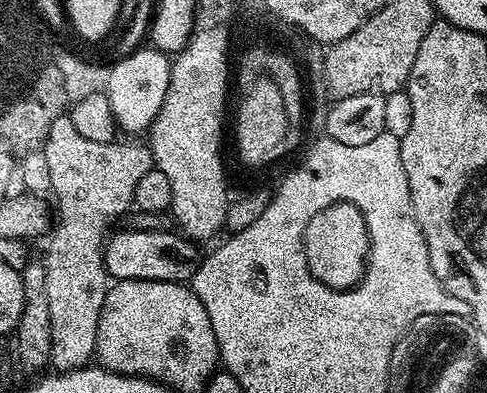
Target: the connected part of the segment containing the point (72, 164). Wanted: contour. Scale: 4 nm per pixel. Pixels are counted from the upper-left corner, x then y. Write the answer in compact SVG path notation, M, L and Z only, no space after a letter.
M62 114L59 118L53 121L48 137L45 139L44 144L41 149L44 153L44 160L47 161L47 171L48 171L48 181L50 192L53 191L55 199L57 201L57 211L55 207L55 213L59 215L59 219L54 222L52 231L48 236L49 243L45 253L43 253L43 260L45 262L45 278L46 278L46 290L48 294L49 302L49 313L51 314L51 349L50 349L50 366L56 372L62 371L74 371L75 368L81 368L86 366L93 358L97 347L97 335L98 335L98 323L99 317L102 313L102 307L105 304L106 293L110 286L110 278L108 271L104 264L104 244L105 236L107 230L105 231L107 225L115 217L119 216L121 213L125 212L127 207L131 207L133 203L135 185L139 183L139 178L143 177L144 173L154 170L154 155L151 153L151 149L148 144L142 143L120 143L120 141L114 142L101 142L88 140L87 137L80 136L76 132L75 125L72 124L71 119L68 114Z

